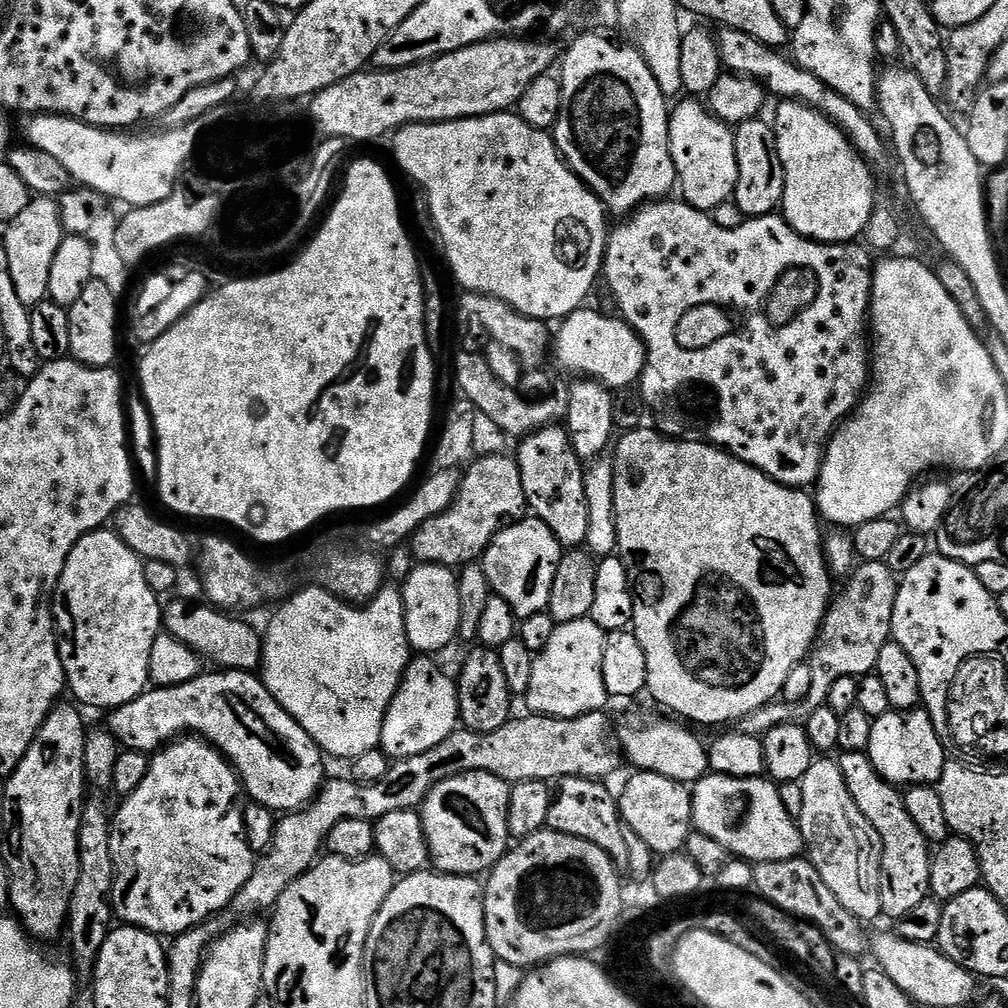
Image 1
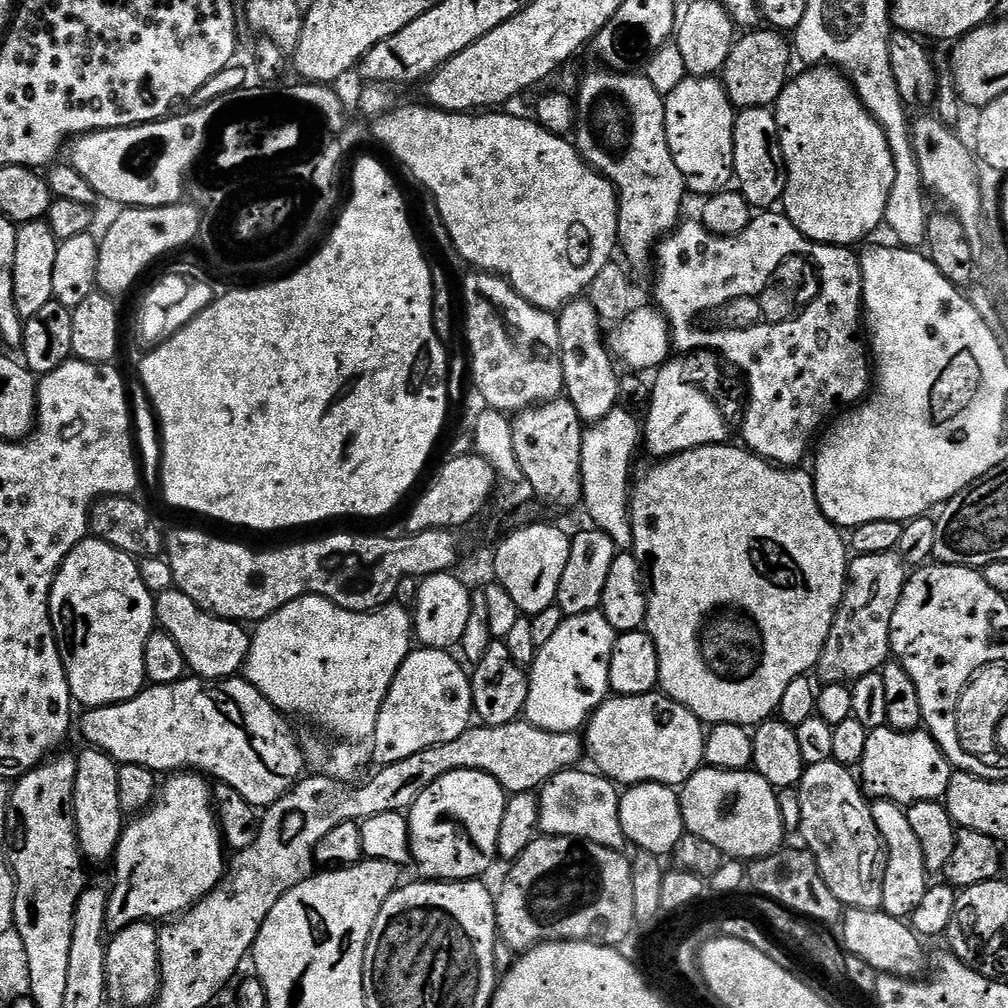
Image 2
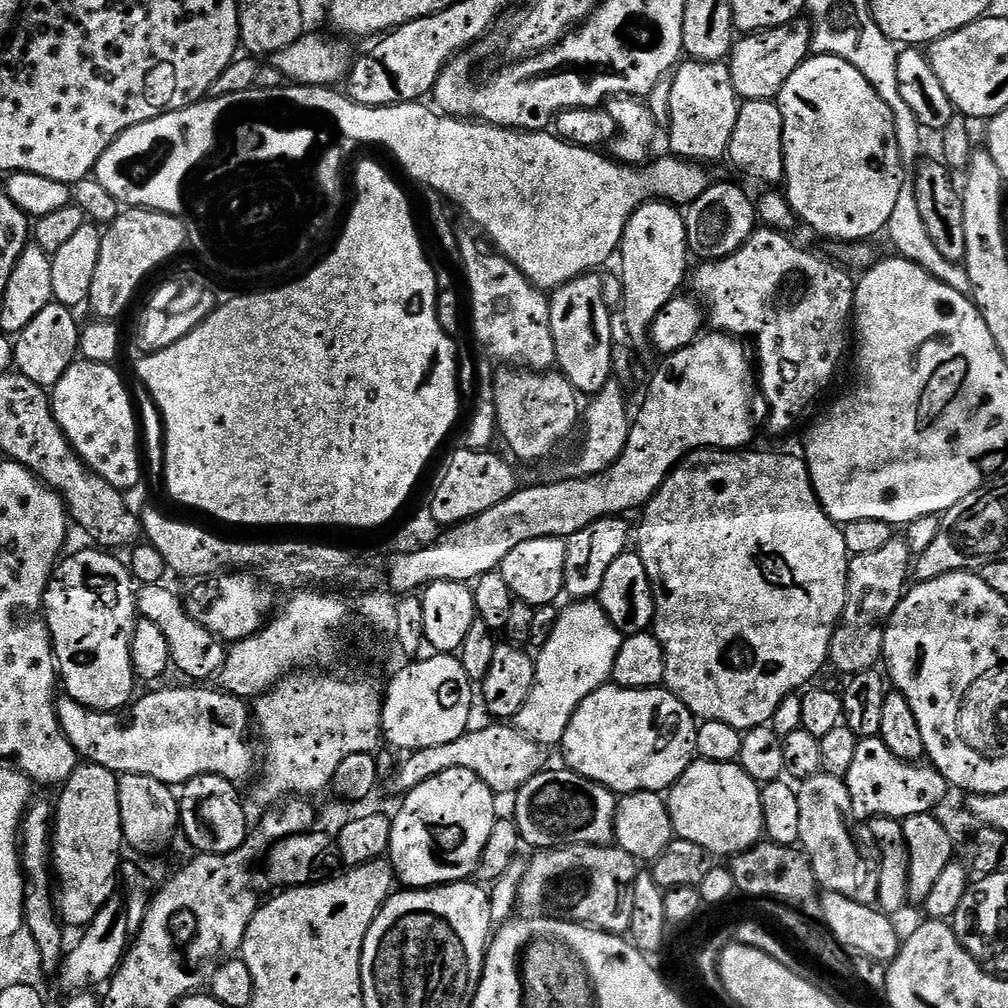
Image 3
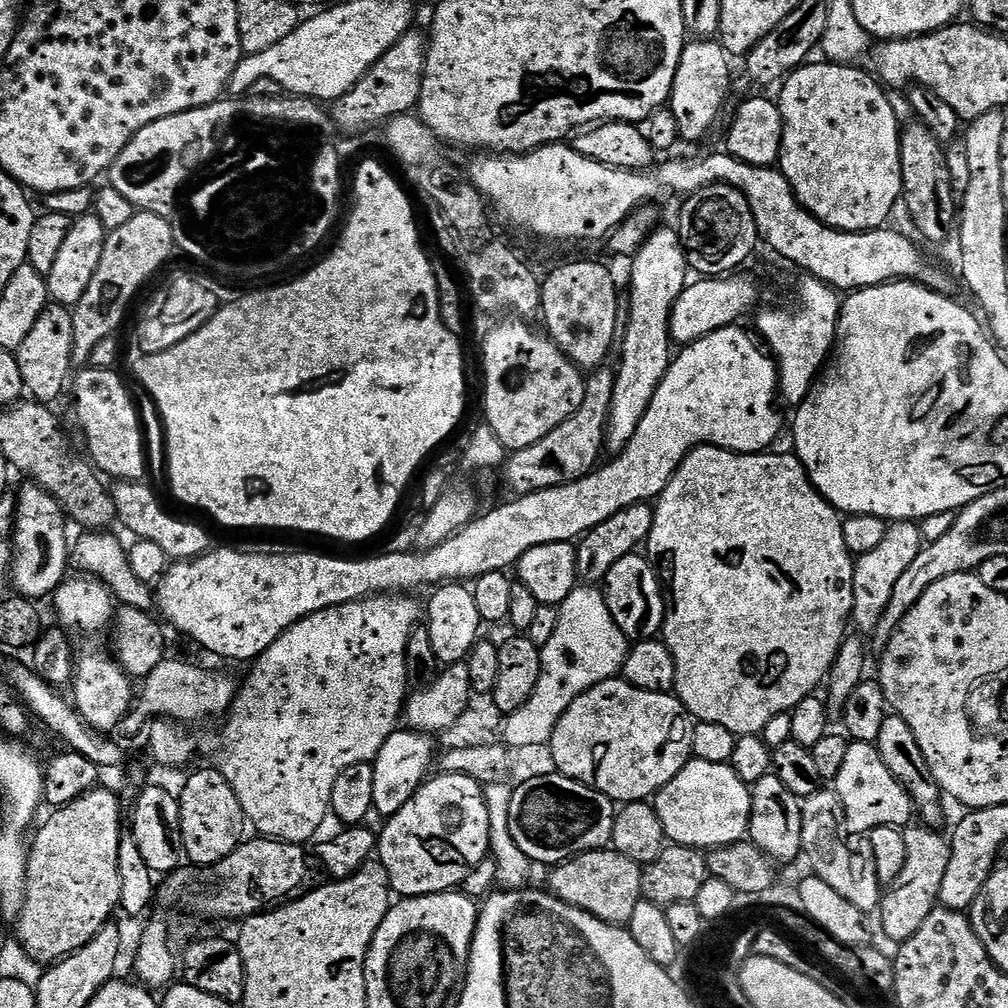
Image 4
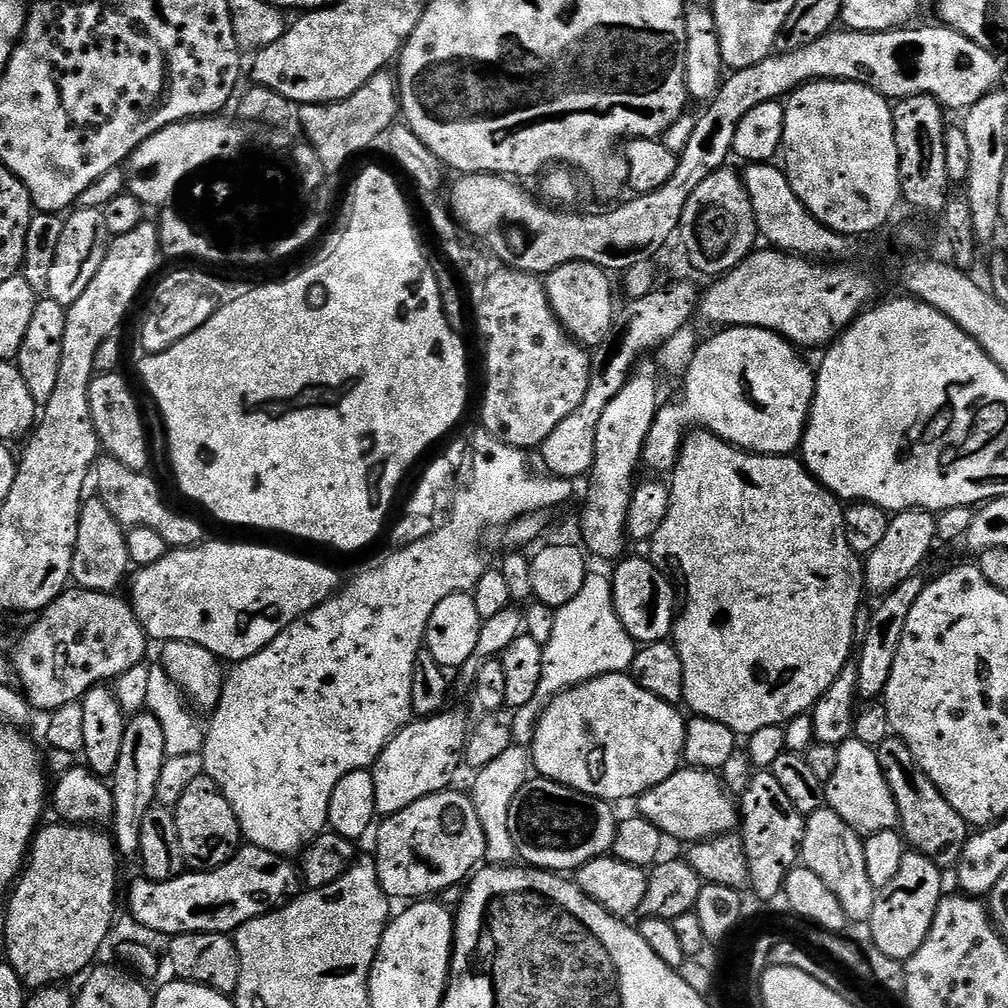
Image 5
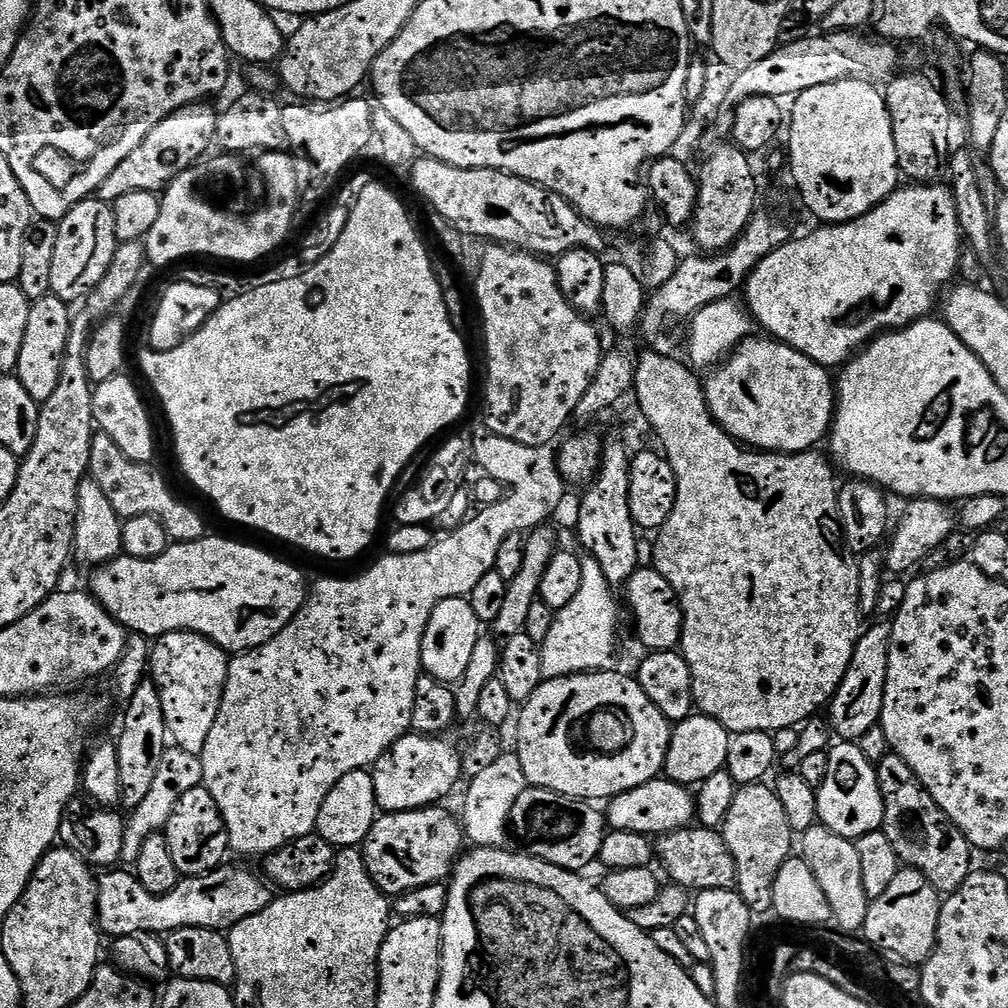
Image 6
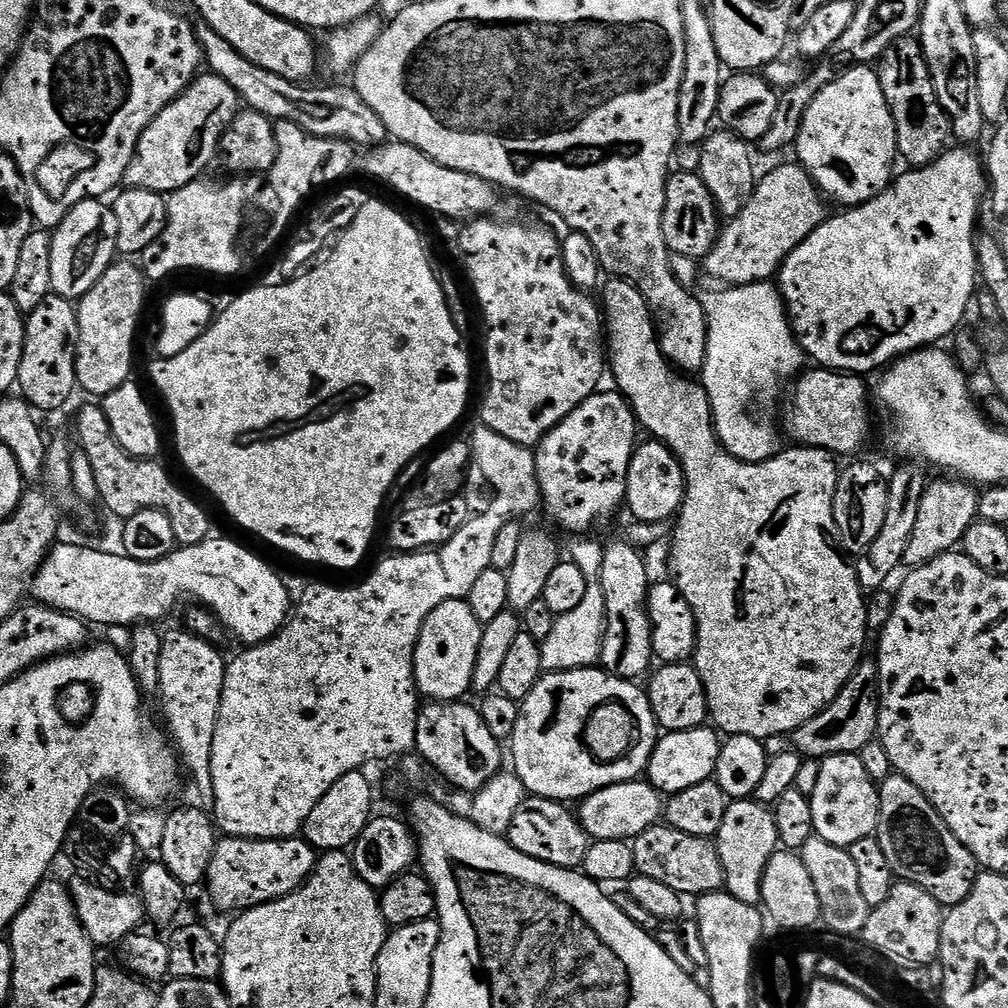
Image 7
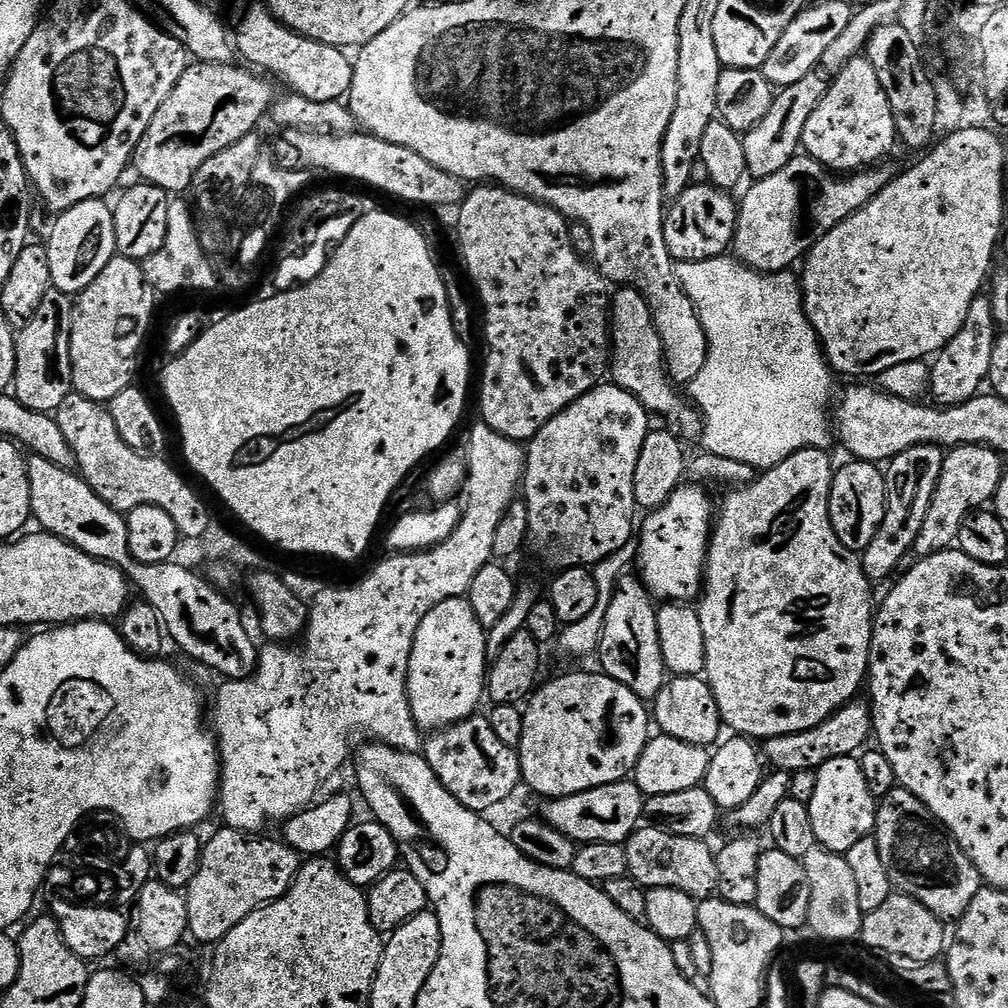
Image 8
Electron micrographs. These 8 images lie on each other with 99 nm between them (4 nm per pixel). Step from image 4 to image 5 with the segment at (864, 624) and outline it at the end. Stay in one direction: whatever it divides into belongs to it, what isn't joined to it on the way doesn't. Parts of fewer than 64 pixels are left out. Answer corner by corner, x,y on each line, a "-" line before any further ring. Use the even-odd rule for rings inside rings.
909,508
907,512
895,513
889,519
886,526
886,535
882,537
882,543
874,546
874,550
868,553
864,564
864,586
869,593
872,592
876,598
883,598
892,592
904,580
909,580
911,576
917,575
921,571
920,563
928,556
932,544
937,543
936,539
936,516
931,512
924,511
923,508

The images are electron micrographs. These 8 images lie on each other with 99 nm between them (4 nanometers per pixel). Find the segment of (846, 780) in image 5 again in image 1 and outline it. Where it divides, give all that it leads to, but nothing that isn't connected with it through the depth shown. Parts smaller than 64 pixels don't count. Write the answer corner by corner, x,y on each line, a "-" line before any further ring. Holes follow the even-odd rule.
917,706
909,712
890,710
875,717
866,751
880,777
888,783
897,786
936,786
939,785
946,763
944,743
936,733
928,709

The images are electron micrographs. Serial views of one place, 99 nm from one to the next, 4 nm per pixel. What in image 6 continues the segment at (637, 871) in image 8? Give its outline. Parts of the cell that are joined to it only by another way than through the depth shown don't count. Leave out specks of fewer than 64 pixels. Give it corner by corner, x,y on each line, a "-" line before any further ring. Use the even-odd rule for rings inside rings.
689,826
687,828
677,828
674,832
666,832
659,837
654,844
654,856
664,867
663,875
673,880
673,885
681,889
689,890
693,893
705,892
706,890
722,890
723,888
735,889
736,886
736,866
734,864
734,854
730,854
730,846
726,846
723,835
715,828
702,828
699,826

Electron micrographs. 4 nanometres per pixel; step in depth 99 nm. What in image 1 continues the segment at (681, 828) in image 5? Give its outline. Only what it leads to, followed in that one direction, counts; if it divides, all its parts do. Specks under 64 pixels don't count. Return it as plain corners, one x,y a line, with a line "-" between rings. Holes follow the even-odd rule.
709,774
691,785
695,831
722,842
736,858
753,865
795,860
805,851
800,825
782,806
779,787
771,779

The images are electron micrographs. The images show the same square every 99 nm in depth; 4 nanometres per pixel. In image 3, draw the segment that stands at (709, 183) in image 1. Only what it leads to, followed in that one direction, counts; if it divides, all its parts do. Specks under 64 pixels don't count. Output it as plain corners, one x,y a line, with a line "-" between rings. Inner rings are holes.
688,58
675,69
671,80
672,89
668,92
669,151
679,159
693,162
723,159
742,103
734,90
727,63

